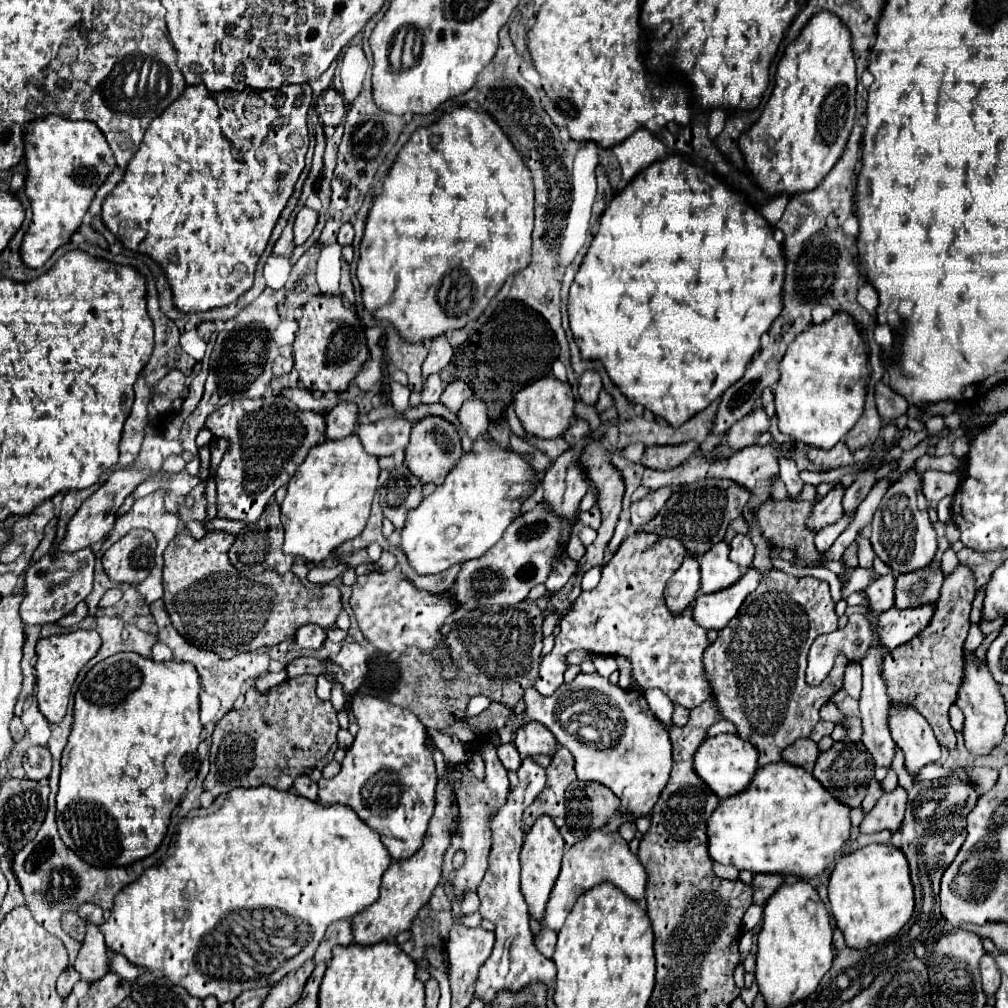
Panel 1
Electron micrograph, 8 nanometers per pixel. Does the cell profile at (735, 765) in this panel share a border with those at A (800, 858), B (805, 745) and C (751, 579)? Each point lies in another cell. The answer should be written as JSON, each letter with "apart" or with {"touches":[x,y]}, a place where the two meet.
{"A":{"touches":[743,788]},"B":"apart","C":"apart"}

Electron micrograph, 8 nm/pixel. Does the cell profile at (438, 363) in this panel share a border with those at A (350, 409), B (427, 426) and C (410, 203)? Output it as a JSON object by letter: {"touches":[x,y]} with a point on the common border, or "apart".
{"A":"apart","B":"apart","C":{"touches":[438,336]}}

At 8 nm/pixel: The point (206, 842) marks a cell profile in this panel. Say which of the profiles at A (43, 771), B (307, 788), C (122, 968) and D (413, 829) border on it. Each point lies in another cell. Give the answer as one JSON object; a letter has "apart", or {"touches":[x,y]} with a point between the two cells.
{"A":"apart","B":{"touches":[303,796]},"C":{"touches":[127,959]},"D":{"touches":[362,822]}}

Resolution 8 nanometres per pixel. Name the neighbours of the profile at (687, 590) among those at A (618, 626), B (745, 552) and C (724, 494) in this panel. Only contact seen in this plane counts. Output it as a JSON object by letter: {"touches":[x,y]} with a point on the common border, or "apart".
{"A":{"touches":[664,595]},"B":"apart","C":{"touches":[693,555]}}

